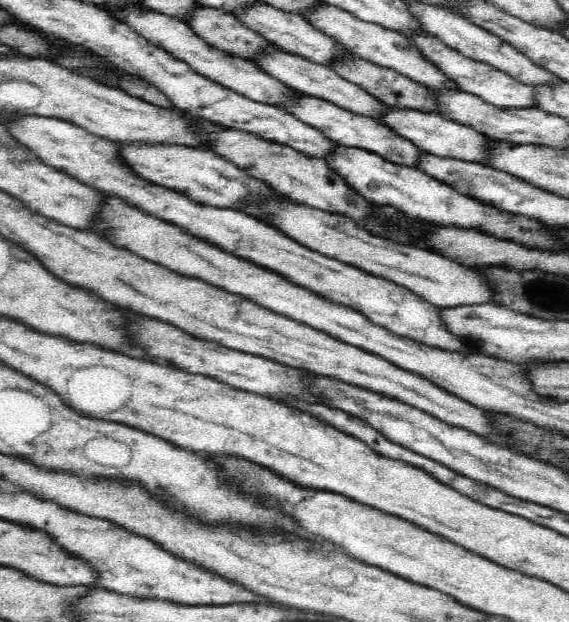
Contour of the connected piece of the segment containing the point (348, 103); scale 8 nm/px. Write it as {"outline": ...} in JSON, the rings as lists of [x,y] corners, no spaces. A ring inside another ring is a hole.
{"outline":[[[269,44],[262,54],[252,59],[252,62],[259,66],[259,69],[263,70],[264,73],[271,74],[271,77],[275,78],[276,81],[287,84],[287,86],[303,93],[305,96],[319,97],[319,99],[328,103],[338,105],[339,108],[346,109],[347,112],[367,116],[369,119],[382,123],[382,112],[385,109],[385,105],[374,96],[368,94],[361,86],[341,78],[329,66],[325,67],[311,63],[310,60],[303,59],[303,56],[291,55],[290,52],[284,52],[274,44]]]}

